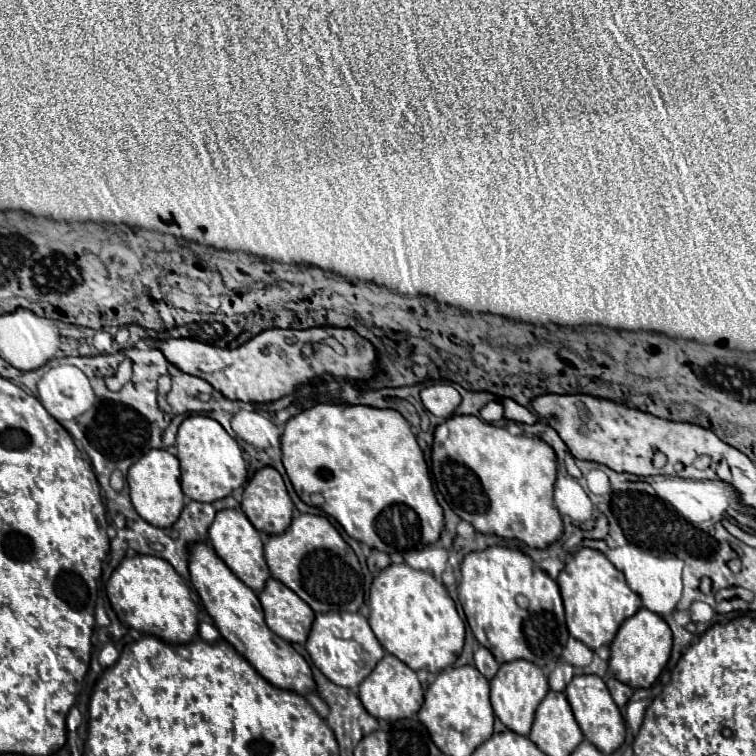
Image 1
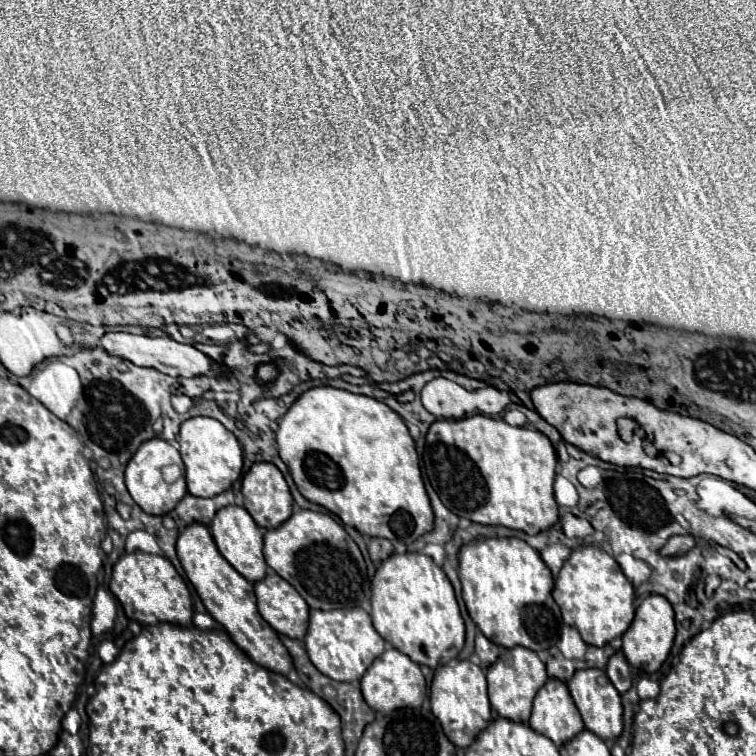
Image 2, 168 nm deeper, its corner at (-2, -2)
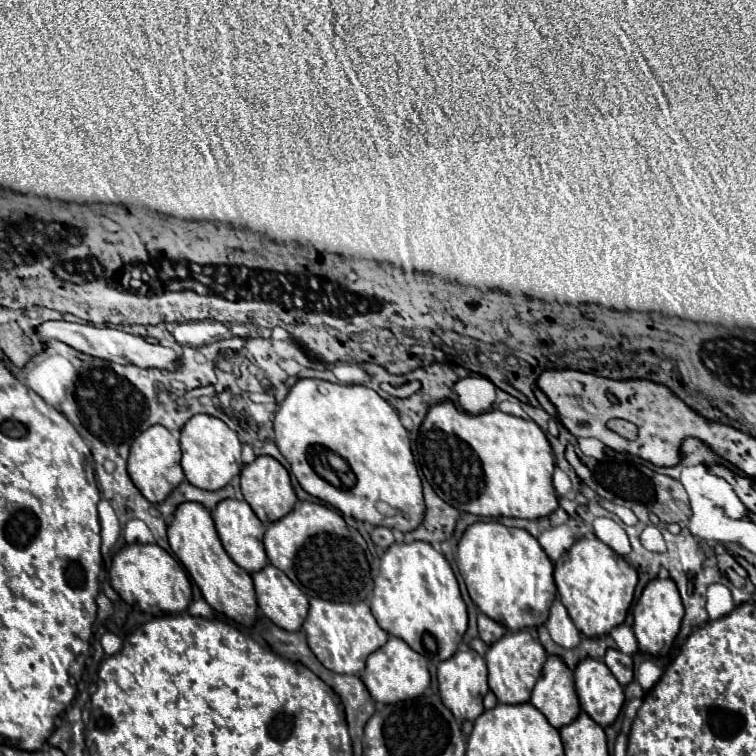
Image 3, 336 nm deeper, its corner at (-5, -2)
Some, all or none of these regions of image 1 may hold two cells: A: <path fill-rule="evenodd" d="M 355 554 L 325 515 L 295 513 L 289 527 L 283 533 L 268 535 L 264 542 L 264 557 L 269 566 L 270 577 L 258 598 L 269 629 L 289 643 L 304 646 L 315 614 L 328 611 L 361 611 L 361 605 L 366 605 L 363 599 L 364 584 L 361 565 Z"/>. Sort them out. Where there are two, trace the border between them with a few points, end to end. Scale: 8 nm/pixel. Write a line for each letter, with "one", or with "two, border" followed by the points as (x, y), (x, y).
A: two, border (270, 576), (272, 575), (284, 582), (315, 613)

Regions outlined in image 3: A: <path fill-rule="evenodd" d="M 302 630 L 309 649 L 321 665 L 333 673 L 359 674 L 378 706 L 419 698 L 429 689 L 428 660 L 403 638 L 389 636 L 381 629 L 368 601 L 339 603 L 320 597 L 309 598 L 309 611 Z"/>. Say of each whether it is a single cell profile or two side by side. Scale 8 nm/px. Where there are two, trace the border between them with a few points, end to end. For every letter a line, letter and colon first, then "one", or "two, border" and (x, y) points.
A: two, border (389, 636), (384, 644), (376, 648), (366, 658), (360, 675)

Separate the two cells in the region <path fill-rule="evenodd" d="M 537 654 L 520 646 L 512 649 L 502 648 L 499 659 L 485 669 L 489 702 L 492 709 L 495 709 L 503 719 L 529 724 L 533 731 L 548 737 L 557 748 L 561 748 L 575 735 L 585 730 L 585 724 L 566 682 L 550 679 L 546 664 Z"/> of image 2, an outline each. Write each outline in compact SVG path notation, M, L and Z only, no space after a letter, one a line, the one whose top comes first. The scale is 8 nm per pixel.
M515 646L512 649L502 648L499 659L486 668L488 697L492 709L503 719L514 723L528 724L532 713L533 700L539 689L549 681L549 676L540 657L531 649Z
M550 678L533 700L528 724L536 733L551 739L557 748L585 730L566 682Z

